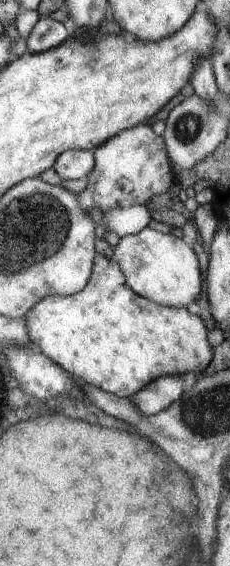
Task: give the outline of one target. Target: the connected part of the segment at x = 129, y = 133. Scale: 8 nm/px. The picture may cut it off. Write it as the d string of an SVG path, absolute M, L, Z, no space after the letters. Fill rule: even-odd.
M146 124L122 130L100 147L92 149L94 167L86 174L86 186L76 193L78 206L89 212L97 208L102 213L112 208L144 205L149 198L168 191L176 177L170 170L162 135L157 136Z

